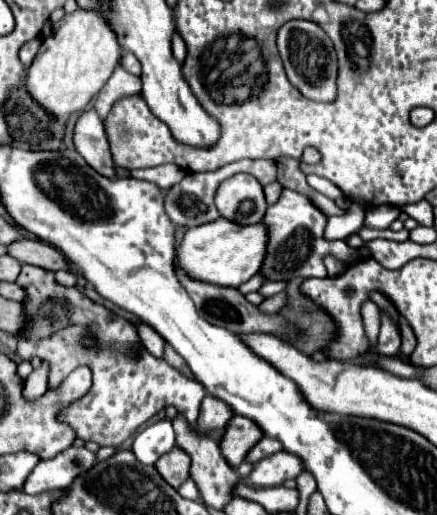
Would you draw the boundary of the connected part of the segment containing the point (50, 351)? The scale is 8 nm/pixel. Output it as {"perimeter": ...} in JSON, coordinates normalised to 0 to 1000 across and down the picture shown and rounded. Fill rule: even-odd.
{"perimeter":[[[146,557],[146,569],[165,569],[165,588],[114,581],[82,600],[73,584],[55,584],[55,604],[69,612],[69,619],[78,619],[78,627],[69,627],[69,650],[59,650],[59,643],[37,650],[37,685],[50,701],[87,693],[110,705],[114,755],[137,751],[174,713],[206,713],[211,755],[188,775],[151,786],[133,802],[133,814],[156,821],[174,849],[215,856],[229,868],[270,868],[320,825],[330,825],[343,810],[384,786],[398,786],[435,821],[453,814],[453,794],[471,767],[462,744],[430,736],[380,701],[348,693],[325,670],[311,631],[302,631],[293,619],[261,619],[261,612],[238,592],[220,592],[174,557]],[[192,658],[224,658],[224,666],[215,666],[215,674],[197,674]],[[302,670],[307,682],[288,682],[288,674]]]}

